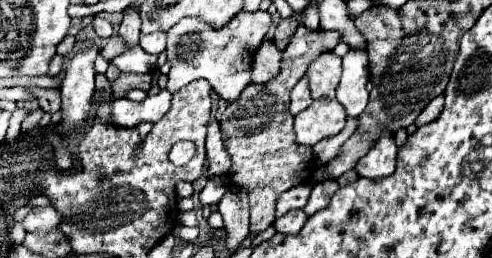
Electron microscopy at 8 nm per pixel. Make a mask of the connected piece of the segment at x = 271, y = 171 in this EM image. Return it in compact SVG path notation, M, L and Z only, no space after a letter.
M299 25L297 33L293 35L289 47L283 51L281 73L265 83L265 85L249 85L241 99L227 105L221 117L221 135L225 149L233 155L233 183L239 187L249 189L251 201L251 231L261 233L275 221L275 201L279 193L305 183L311 179L315 169L313 149L301 147L295 141L293 131L293 115L289 113L289 93L295 83L305 75L307 65L321 55L321 51L333 49L339 43L339 33L335 31L309 31L307 27Z

